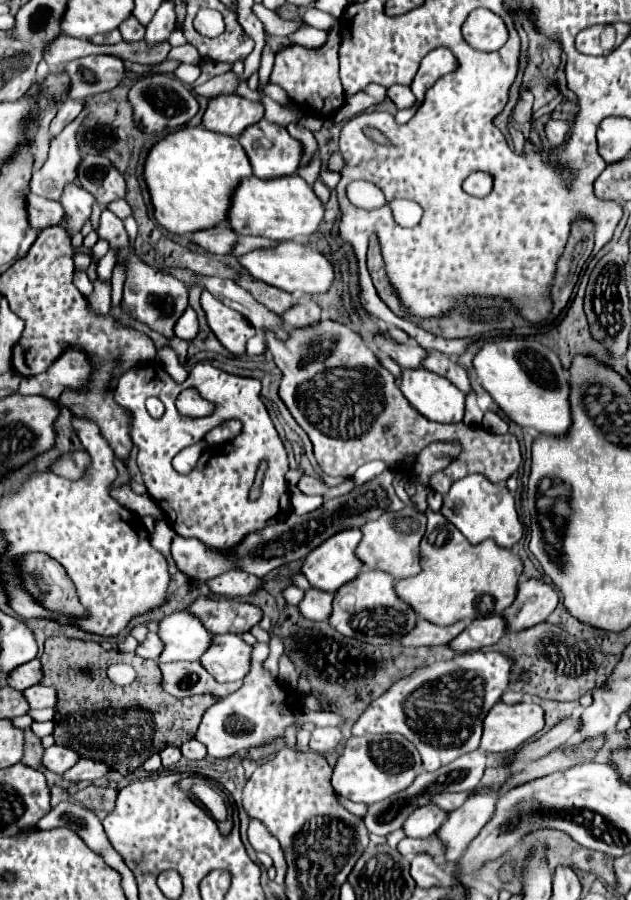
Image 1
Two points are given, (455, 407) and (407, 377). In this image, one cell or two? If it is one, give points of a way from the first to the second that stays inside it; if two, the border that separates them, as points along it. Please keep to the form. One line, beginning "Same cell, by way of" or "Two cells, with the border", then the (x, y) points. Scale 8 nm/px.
Same cell, by way of (453, 403), (409, 388)

